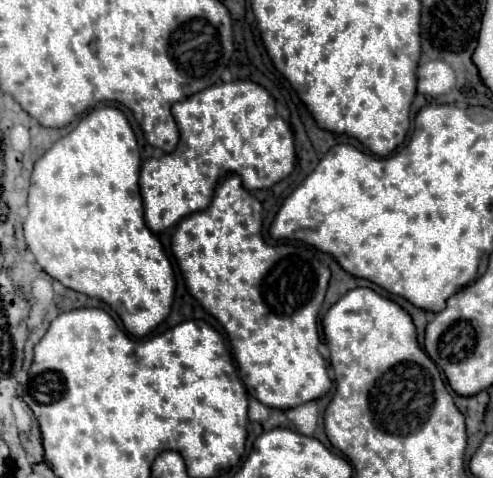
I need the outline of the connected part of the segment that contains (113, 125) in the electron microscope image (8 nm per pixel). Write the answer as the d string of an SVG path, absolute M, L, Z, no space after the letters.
M98 107L90 111L72 133L58 139L36 161L28 195L30 211L24 221L24 237L28 249L50 277L60 281L64 287L106 301L134 337L146 337L168 317L168 285L172 307L176 281L162 243L146 227L138 175L138 143L126 115L116 107Z

